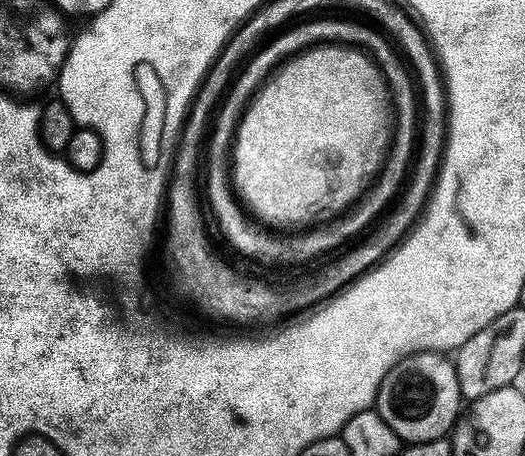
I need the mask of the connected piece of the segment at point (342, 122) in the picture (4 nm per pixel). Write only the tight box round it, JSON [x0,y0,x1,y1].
[232,42,392,226]

